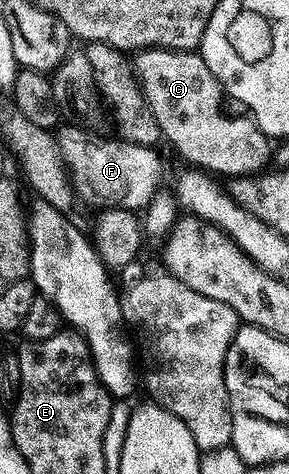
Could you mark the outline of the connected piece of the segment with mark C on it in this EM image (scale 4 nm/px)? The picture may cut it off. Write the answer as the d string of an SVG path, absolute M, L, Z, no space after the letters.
M160 49L157 55L143 51L138 54L138 57L137 76L139 84L143 87L143 97L147 100L147 106L151 108L157 119L160 134L166 140L167 137L171 140L180 155L191 164L188 166L198 167L211 175L227 173L230 178L255 175L268 168L267 160L271 157L272 142L259 130L250 116L226 117L223 114L223 101L225 102L223 86L219 84L211 66L205 63L203 56L195 51Z

